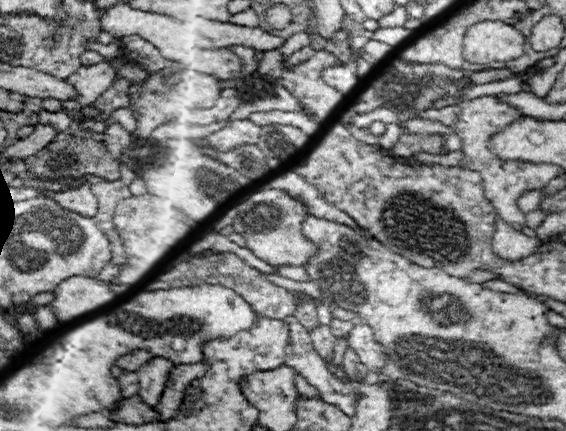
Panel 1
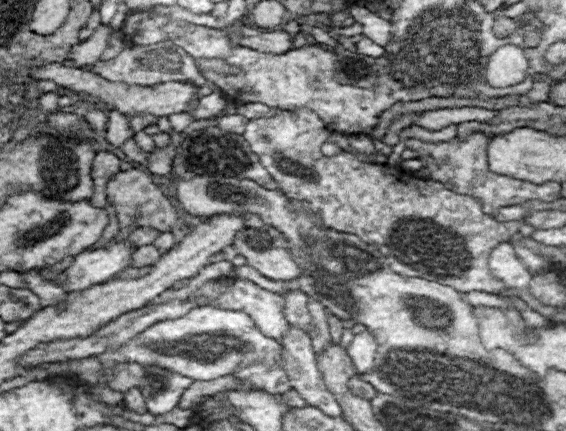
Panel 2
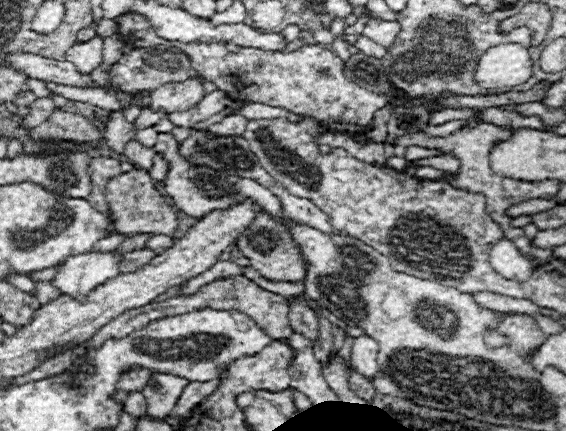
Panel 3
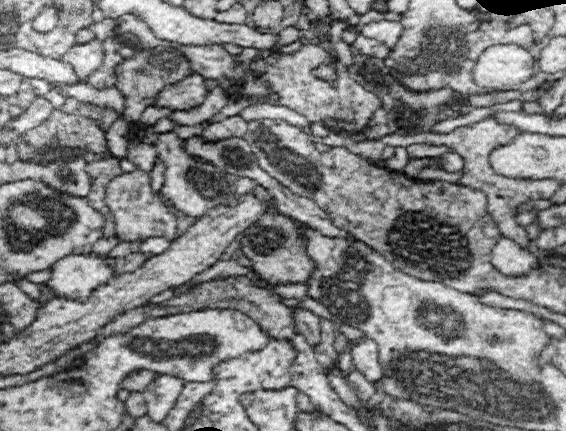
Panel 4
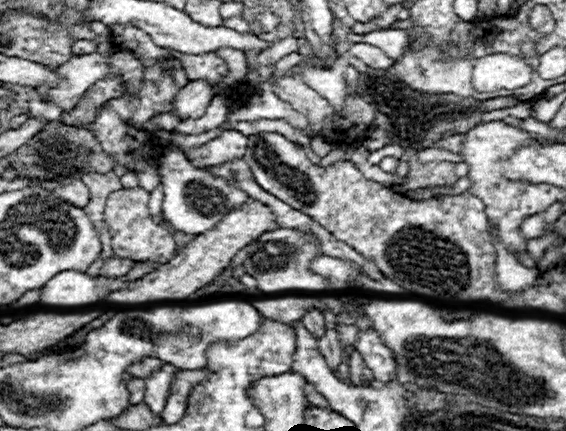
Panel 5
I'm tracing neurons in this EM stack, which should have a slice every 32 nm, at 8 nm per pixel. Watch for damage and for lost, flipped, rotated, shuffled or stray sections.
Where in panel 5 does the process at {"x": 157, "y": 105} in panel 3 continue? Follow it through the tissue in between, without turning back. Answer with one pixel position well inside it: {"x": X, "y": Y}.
{"x": 194, "y": 100}

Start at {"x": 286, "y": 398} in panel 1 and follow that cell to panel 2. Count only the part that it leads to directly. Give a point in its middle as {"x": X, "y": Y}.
{"x": 262, "y": 410}

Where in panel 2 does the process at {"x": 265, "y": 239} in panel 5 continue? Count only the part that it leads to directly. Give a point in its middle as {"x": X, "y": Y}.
{"x": 265, "y": 250}

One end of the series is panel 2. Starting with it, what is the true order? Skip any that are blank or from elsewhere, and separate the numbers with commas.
2, 3, 4, 1, 5

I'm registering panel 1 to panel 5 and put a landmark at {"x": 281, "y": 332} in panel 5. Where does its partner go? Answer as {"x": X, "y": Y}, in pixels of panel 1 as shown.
{"x": 275, "y": 327}

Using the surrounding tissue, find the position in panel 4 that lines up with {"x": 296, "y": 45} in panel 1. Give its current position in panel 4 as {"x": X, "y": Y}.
{"x": 284, "y": 41}

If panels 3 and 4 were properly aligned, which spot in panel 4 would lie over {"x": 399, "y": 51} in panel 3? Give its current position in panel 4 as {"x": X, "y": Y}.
{"x": 399, "y": 51}

